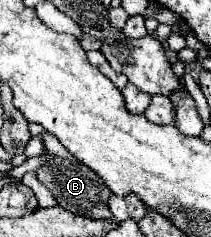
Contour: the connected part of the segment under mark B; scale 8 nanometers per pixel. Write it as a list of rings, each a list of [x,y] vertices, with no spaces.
[[[53,156],[49,164],[45,164],[43,168],[37,168],[35,170],[39,182],[51,190],[51,194],[55,196],[57,204],[61,208],[65,208],[67,212],[73,212],[73,214],[83,214],[83,216],[89,216],[89,218],[113,218],[111,216],[111,210],[109,210],[109,196],[111,196],[111,190],[105,188],[103,180],[91,170],[87,168],[85,164],[81,162],[71,162],[67,158],[57,158]]]

